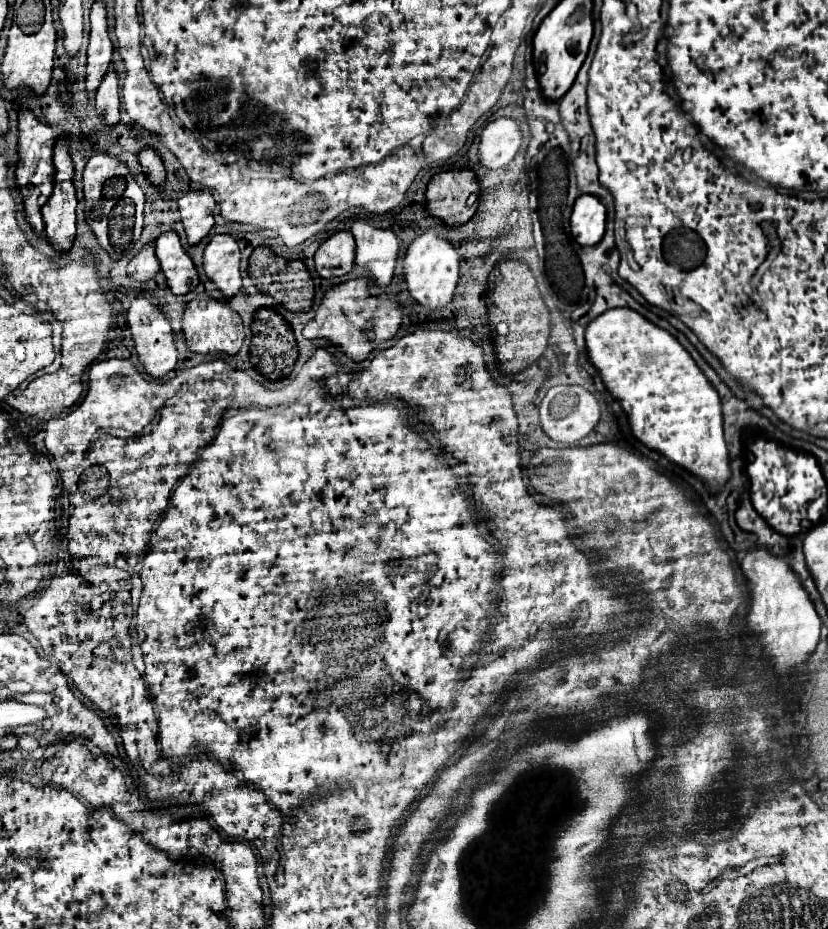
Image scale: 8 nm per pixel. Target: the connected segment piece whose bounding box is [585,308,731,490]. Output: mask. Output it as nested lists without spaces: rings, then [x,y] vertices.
[[[611,308],[595,318],[585,332],[587,354],[593,366],[599,370],[607,390],[621,402],[629,416],[631,432],[645,446],[659,450],[671,462],[687,468],[691,474],[701,478],[709,490],[717,490],[731,476],[729,470],[729,450],[723,438],[723,414],[721,400],[715,386],[707,380],[703,370],[695,364],[691,354],[681,346],[681,342],[659,328],[633,308]]]

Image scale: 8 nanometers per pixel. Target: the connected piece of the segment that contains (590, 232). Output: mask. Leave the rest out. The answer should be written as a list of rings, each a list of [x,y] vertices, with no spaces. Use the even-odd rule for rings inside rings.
[[[581,194],[573,206],[571,214],[571,234],[581,246],[595,246],[603,234],[605,234],[605,218],[607,218],[607,208],[599,198],[591,198],[591,194]]]

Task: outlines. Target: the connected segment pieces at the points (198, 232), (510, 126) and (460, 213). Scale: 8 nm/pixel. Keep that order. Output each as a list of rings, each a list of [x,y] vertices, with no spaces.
[[[189,190],[179,198],[181,222],[185,226],[189,244],[197,244],[209,234],[209,230],[215,224],[213,208],[215,208],[215,198],[211,192]]]
[[[501,116],[489,122],[481,132],[481,146],[479,146],[481,164],[493,170],[503,168],[519,152],[521,140],[523,140],[521,126],[515,118]]]
[[[473,168],[435,174],[427,186],[427,210],[449,226],[465,224],[479,206],[479,180]]]

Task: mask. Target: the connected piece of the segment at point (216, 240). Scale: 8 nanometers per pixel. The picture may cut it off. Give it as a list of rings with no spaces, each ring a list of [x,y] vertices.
[[[215,234],[211,242],[205,246],[203,268],[209,280],[213,280],[225,296],[233,296],[241,288],[239,266],[241,266],[239,242],[231,234]]]

